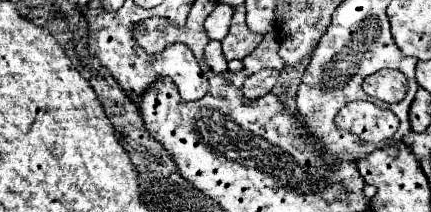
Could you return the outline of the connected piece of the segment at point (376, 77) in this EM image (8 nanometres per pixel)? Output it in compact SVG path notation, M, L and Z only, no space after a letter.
M380 70L372 74L370 78L364 80L364 92L380 98L380 100L390 100L390 88L392 86L392 100L400 100L404 96L402 90L402 74L398 70Z

